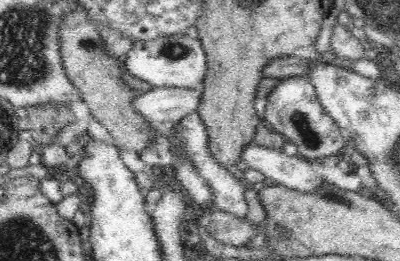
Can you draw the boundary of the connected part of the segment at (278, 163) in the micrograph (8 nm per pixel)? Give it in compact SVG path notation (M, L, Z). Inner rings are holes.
M252 142L243 147L241 159L276 184L300 192L315 192L326 183L310 168L312 161L300 155L287 155L282 149L266 148Z

